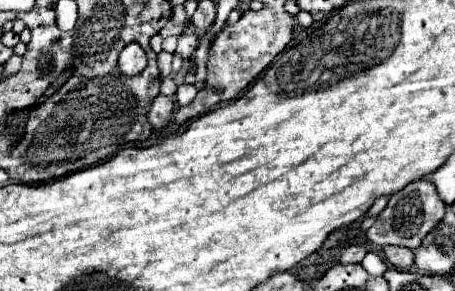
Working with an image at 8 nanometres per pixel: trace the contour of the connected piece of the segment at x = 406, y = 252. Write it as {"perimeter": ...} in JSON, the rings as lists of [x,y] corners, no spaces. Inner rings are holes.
{"perimeter":[[[383,246],[383,254],[399,270],[409,270],[413,266],[413,252],[409,248],[399,248],[399,246]]]}

